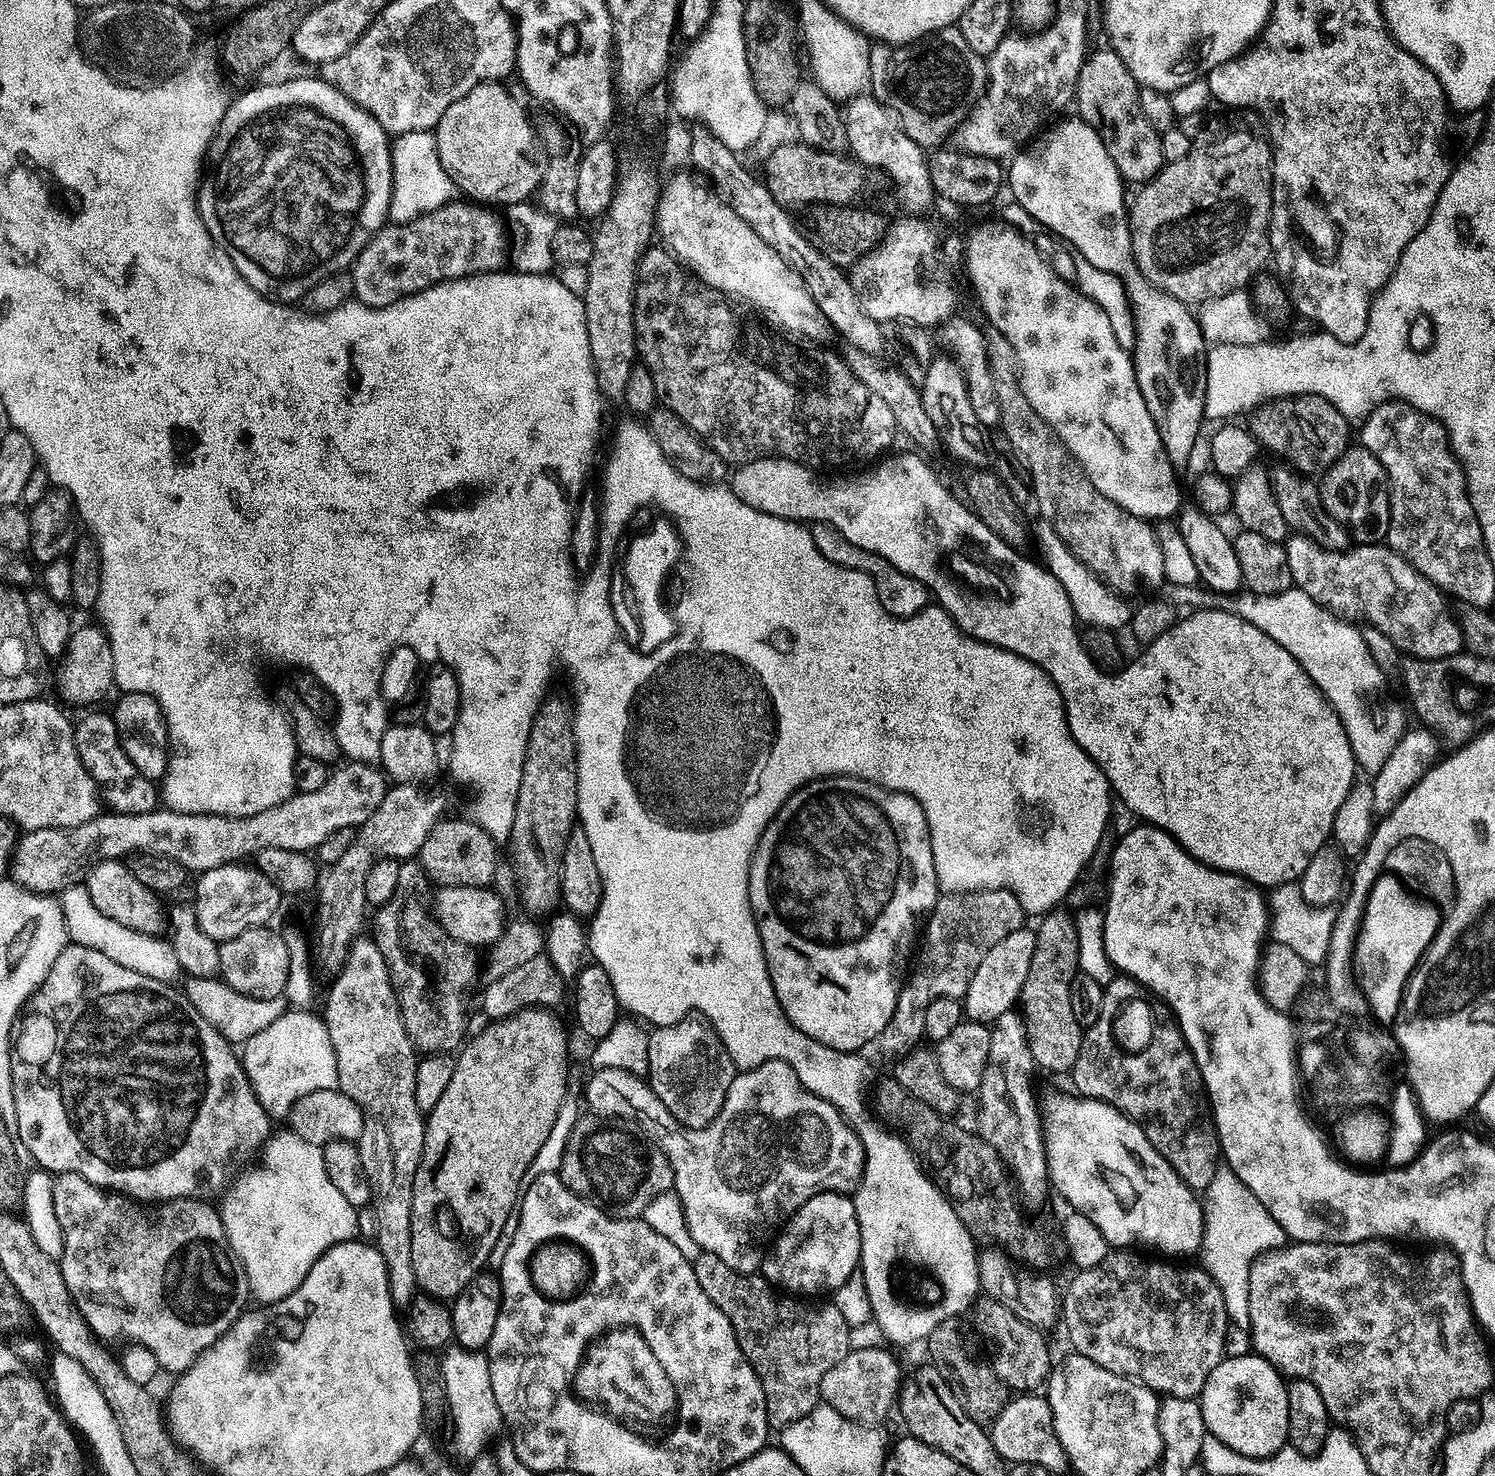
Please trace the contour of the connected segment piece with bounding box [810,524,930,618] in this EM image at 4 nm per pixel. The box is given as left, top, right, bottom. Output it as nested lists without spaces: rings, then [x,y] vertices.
[[[812,524],[810,531],[814,538],[814,546],[818,546],[818,554],[822,554],[822,558],[826,558],[831,564],[837,564],[870,577],[876,587],[876,597],[891,616],[897,618],[917,616],[923,608],[929,607],[930,593],[921,580],[910,578],[882,557],[854,546],[841,532],[831,528],[829,524]]]

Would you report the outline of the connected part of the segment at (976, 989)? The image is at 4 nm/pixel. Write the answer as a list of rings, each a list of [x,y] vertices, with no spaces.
[[[1025,926],[1014,930],[1014,934],[1006,934],[1002,942],[990,946],[986,958],[982,958],[978,970],[974,970],[974,978],[970,978],[970,986],[962,998],[963,1015],[967,1019],[991,1022],[998,1018],[998,1014],[1013,1011],[1024,989],[1026,974],[1030,974],[1030,958],[1034,958],[1035,945],[1035,931]]]

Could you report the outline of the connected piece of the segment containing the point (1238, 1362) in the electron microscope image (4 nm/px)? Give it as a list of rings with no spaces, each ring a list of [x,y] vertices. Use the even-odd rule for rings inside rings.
[[[1259,1354],[1252,1356],[1232,1356],[1221,1360],[1210,1378],[1206,1378],[1199,1401],[1205,1429],[1216,1440],[1221,1440],[1223,1447],[1230,1452],[1246,1454],[1250,1458],[1266,1458],[1281,1451],[1289,1443],[1287,1434],[1287,1390],[1288,1385],[1280,1369],[1275,1368],[1269,1360]]]

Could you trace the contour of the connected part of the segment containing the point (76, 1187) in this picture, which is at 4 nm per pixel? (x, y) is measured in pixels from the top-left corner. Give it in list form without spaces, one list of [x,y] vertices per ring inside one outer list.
[[[61,1172],[53,1182],[54,1213],[57,1214],[58,1225],[61,1226],[61,1234],[64,1239],[64,1252],[61,1253],[58,1263],[62,1270],[62,1278],[66,1286],[72,1286],[78,1296],[90,1296],[90,1290],[94,1294],[92,1308],[98,1308],[100,1316],[100,1332],[102,1332],[102,1342],[112,1342],[112,1340],[133,1340],[133,1345],[150,1350],[154,1358],[158,1361],[161,1369],[166,1373],[173,1372],[179,1374],[184,1372],[196,1361],[199,1356],[207,1350],[213,1342],[240,1317],[240,1313],[245,1311],[249,1303],[250,1293],[248,1290],[248,1279],[244,1273],[244,1265],[236,1259],[232,1253],[232,1248],[228,1245],[228,1235],[224,1232],[224,1227],[220,1221],[220,1213],[215,1207],[210,1208],[209,1203],[198,1198],[181,1198],[169,1200],[155,1205],[153,1212],[147,1212],[143,1203],[137,1202],[119,1192],[99,1188],[97,1184],[92,1184],[86,1178],[82,1178],[73,1172]]]

